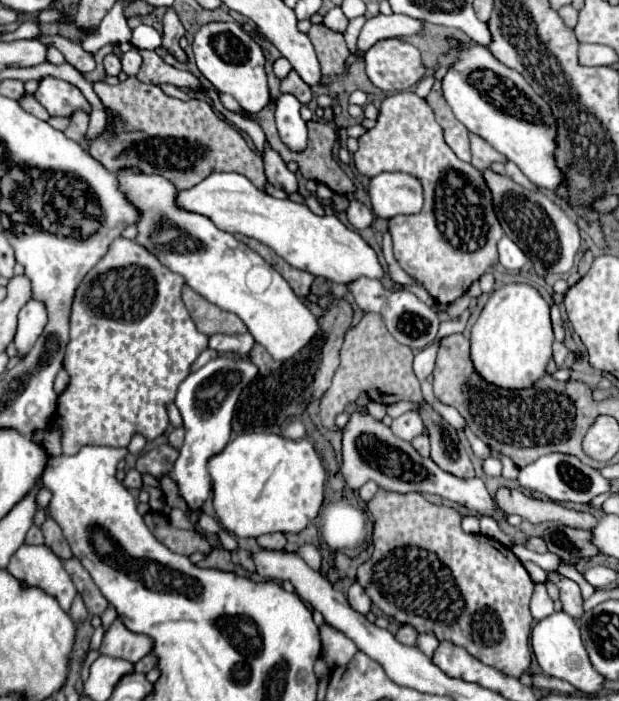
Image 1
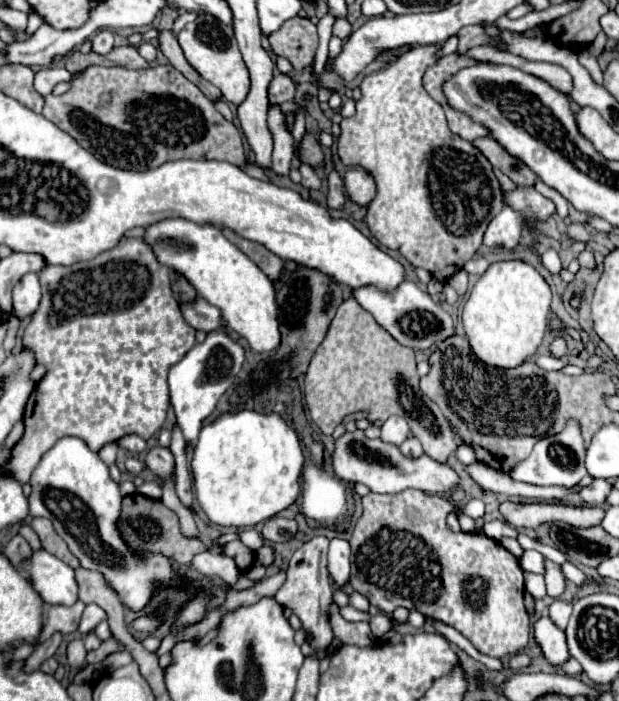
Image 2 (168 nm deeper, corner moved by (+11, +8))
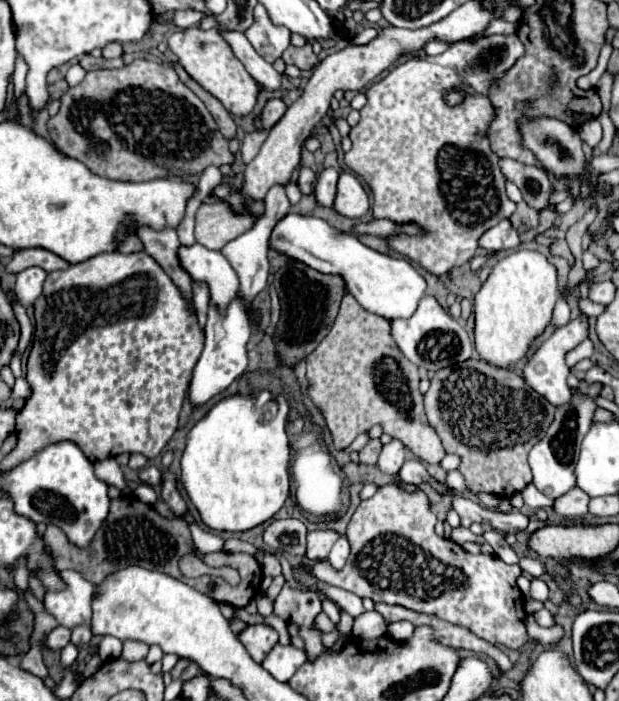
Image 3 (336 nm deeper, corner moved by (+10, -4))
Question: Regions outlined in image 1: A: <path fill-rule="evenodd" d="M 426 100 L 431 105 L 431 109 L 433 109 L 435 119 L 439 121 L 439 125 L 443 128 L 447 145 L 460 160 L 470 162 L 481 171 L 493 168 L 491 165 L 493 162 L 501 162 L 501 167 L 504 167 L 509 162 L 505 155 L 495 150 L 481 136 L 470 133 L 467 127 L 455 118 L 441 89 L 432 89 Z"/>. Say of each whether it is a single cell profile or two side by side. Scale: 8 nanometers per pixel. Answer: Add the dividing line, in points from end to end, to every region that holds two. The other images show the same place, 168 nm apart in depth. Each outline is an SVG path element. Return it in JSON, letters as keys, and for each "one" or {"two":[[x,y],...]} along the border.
{"A":{"two":[[470,133],[470,147],[470,161]]}}

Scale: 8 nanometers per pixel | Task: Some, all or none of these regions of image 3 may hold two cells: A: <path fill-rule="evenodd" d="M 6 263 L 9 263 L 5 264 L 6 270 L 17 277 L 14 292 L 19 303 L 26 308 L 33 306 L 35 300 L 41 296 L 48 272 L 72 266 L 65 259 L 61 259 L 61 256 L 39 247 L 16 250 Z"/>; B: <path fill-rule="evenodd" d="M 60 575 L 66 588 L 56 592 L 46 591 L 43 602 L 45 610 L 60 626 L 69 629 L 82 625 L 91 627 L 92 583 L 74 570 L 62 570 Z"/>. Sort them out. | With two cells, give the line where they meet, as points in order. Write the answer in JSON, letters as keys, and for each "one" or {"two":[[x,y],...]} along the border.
{"A":{"two":[[47,273],[41,267],[32,265],[21,269],[16,275]]},"B":"one"}

